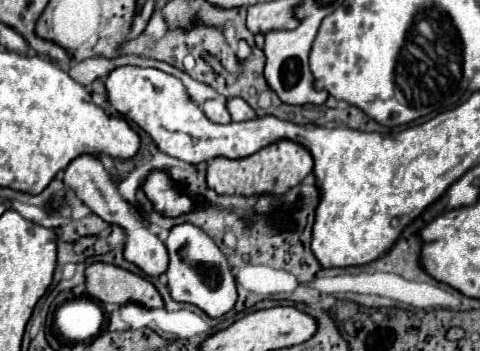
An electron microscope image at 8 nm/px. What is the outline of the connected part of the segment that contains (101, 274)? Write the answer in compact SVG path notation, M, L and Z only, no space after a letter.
M93 263L85 271L87 295L101 305L135 303L147 309L161 309L163 297L155 285L141 275L109 263Z

